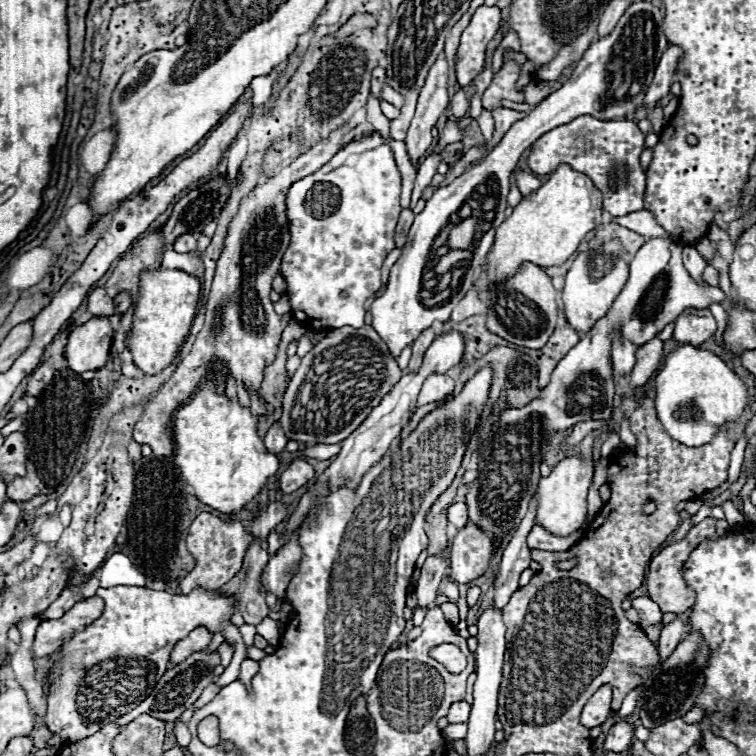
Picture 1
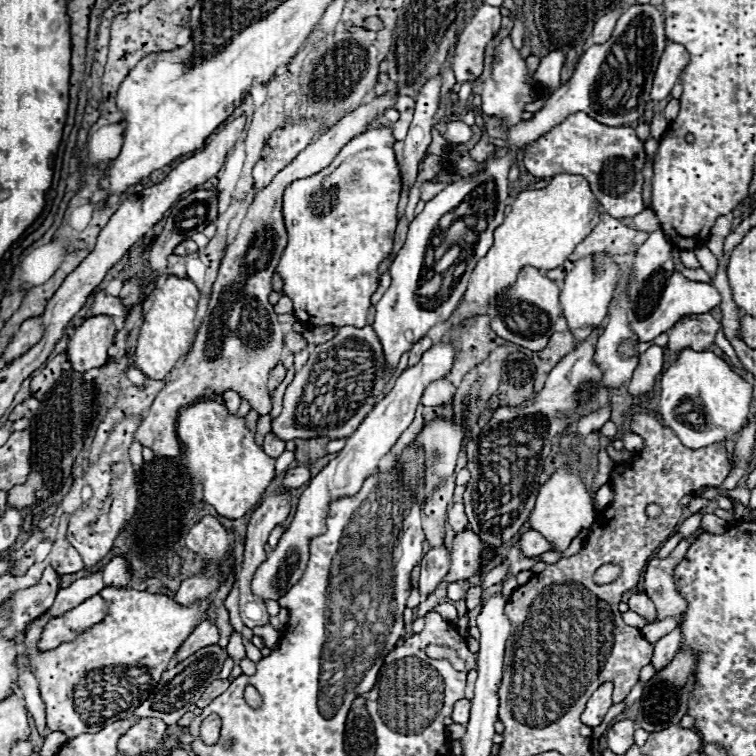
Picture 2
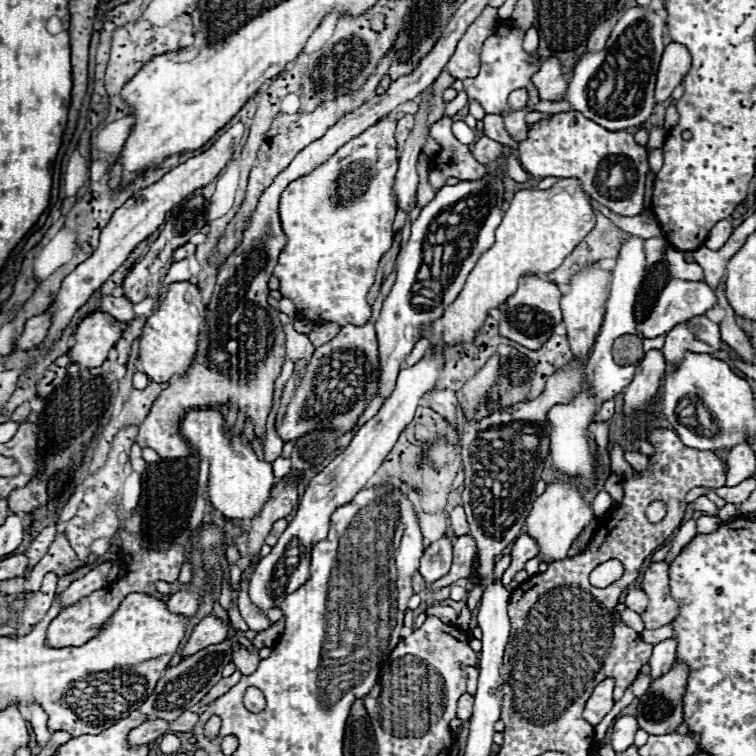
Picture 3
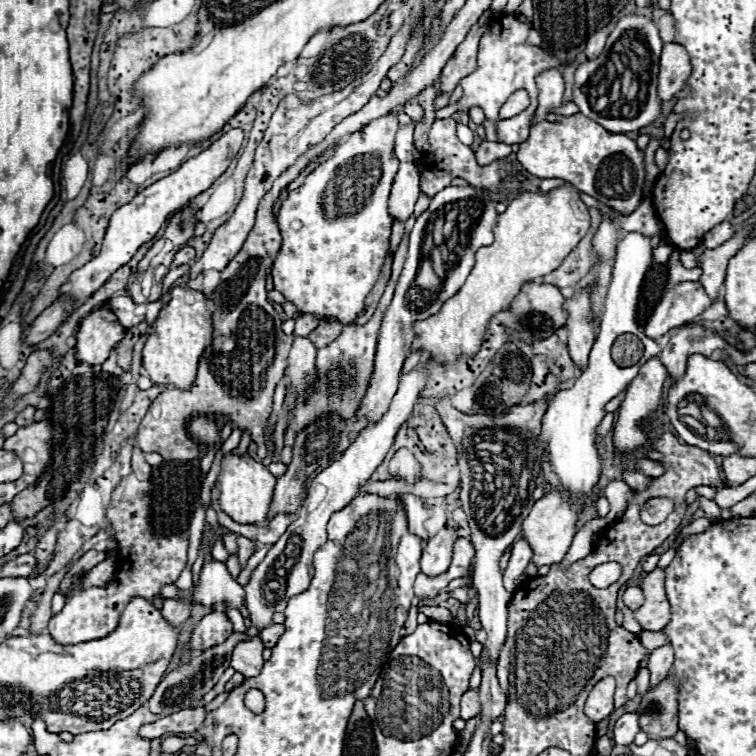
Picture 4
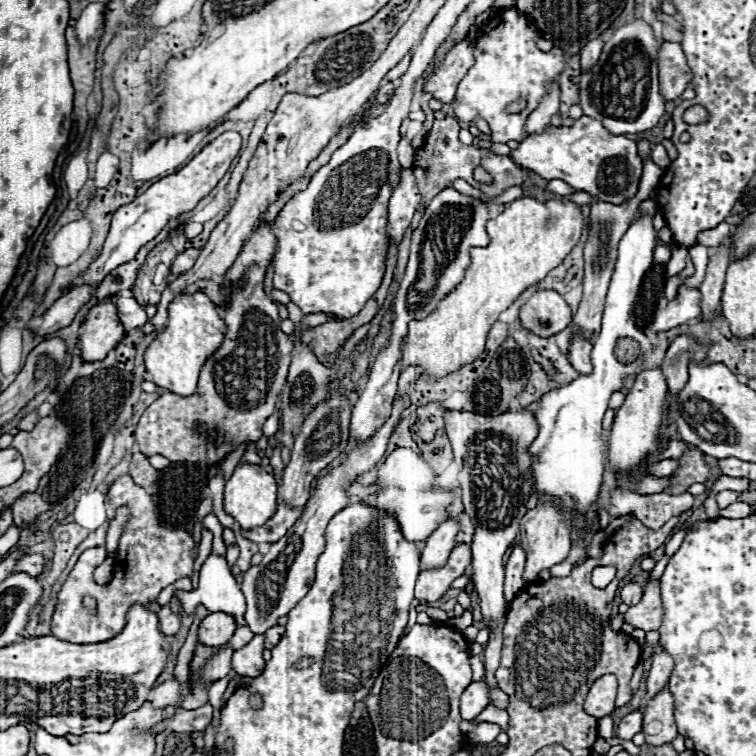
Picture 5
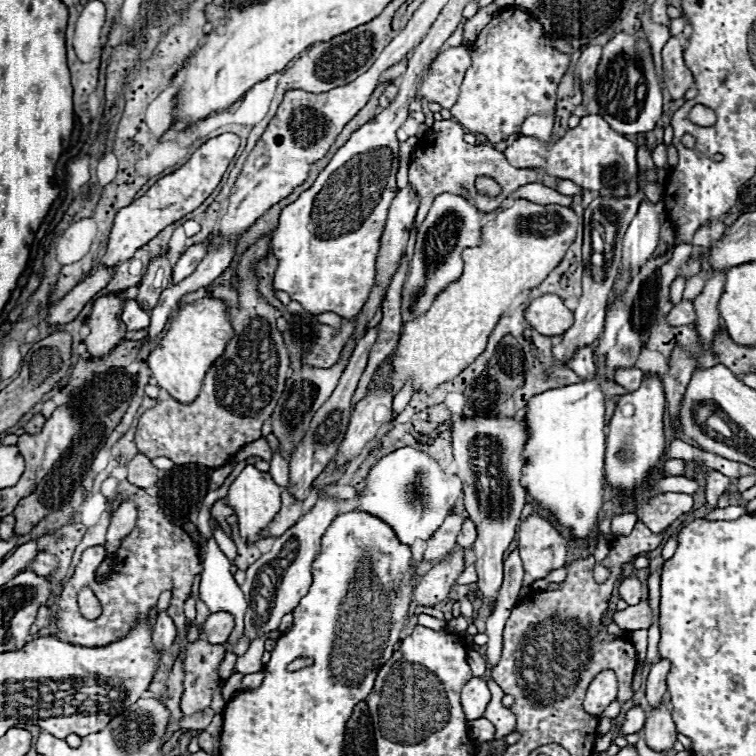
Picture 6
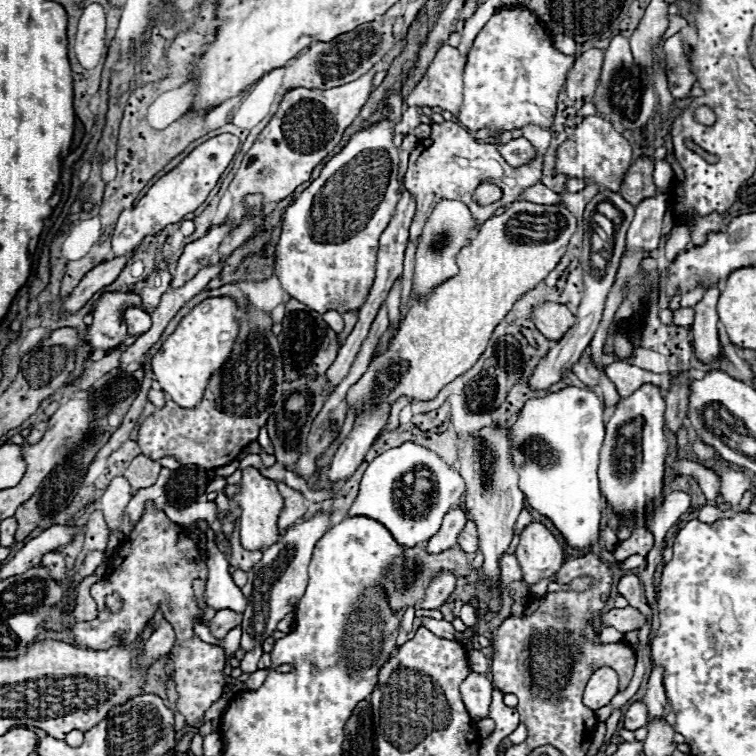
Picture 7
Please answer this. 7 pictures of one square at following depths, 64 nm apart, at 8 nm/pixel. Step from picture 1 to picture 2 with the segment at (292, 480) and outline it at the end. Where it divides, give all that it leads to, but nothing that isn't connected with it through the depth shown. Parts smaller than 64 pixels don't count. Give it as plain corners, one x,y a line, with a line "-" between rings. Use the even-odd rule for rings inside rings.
298,464
298,466
290,468
290,470
286,470
282,484
284,484
286,490
294,490
294,488
300,488
302,484
306,484
308,480
310,480
310,470
308,470
308,466

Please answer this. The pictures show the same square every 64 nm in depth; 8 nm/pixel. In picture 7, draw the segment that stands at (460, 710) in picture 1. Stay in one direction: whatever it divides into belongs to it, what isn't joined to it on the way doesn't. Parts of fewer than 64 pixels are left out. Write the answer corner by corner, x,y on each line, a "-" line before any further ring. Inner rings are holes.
470,674
462,686
462,700
466,704
466,710
470,714
472,720
482,720
488,718
488,706
490,706
490,698
492,698
492,682
484,676
484,674

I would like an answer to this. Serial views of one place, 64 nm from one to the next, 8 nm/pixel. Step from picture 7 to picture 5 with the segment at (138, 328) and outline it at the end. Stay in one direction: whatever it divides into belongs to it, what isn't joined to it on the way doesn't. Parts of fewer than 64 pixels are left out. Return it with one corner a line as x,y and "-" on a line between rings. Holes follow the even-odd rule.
112,296
110,298
116,308
118,308
118,316
120,316
120,322
124,324
126,330
132,330
132,328
140,328
146,324
148,316
144,312
144,308
134,300
134,298
124,298
124,296

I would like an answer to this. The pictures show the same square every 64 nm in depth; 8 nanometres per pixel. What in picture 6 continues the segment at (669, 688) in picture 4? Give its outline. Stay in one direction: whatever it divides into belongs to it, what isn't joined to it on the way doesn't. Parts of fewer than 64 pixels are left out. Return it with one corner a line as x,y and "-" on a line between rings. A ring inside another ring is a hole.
662,698
662,704
658,704
658,708
650,708
646,712
644,734
646,734
648,748
656,752
672,750
678,732
672,722
672,706
668,698

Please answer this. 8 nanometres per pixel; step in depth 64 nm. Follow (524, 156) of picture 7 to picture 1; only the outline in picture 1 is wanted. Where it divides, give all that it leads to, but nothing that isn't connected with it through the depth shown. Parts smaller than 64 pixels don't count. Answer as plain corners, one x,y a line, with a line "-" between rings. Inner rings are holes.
580,116
542,134
532,144
528,166
534,174
544,176
554,172
562,162
570,164
574,170
590,176
596,188
602,190
606,212
612,216
626,216
630,212
644,210
646,174
640,166
644,142
644,134
632,120
596,120
592,116

